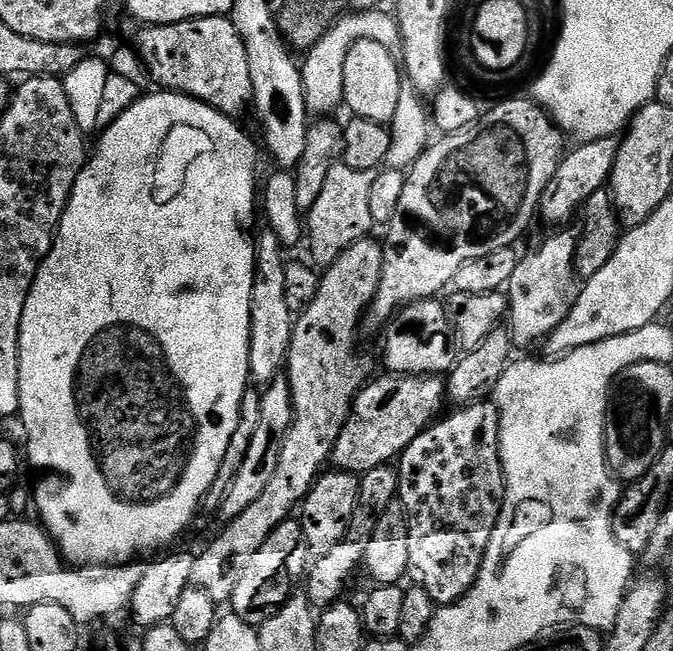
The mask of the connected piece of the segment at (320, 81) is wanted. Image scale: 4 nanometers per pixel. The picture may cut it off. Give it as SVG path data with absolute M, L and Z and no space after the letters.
M352 14L341 24L329 27L324 37L307 49L308 56L299 65L302 74L302 86L306 94L306 106L312 114L332 114L336 107L344 104L344 75L346 74L346 54L351 50L353 44L360 40L380 40L383 32L397 31L398 25L391 15L376 16L371 20L368 14Z

